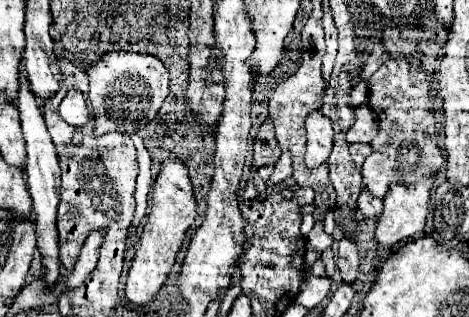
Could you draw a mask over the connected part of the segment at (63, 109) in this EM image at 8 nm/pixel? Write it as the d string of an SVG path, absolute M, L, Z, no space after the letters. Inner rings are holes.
M71 88L63 102L59 104L59 116L65 120L65 122L71 122L73 126L83 126L89 122L89 112L87 112L87 106L85 106L85 98L81 92L77 92L75 88Z

